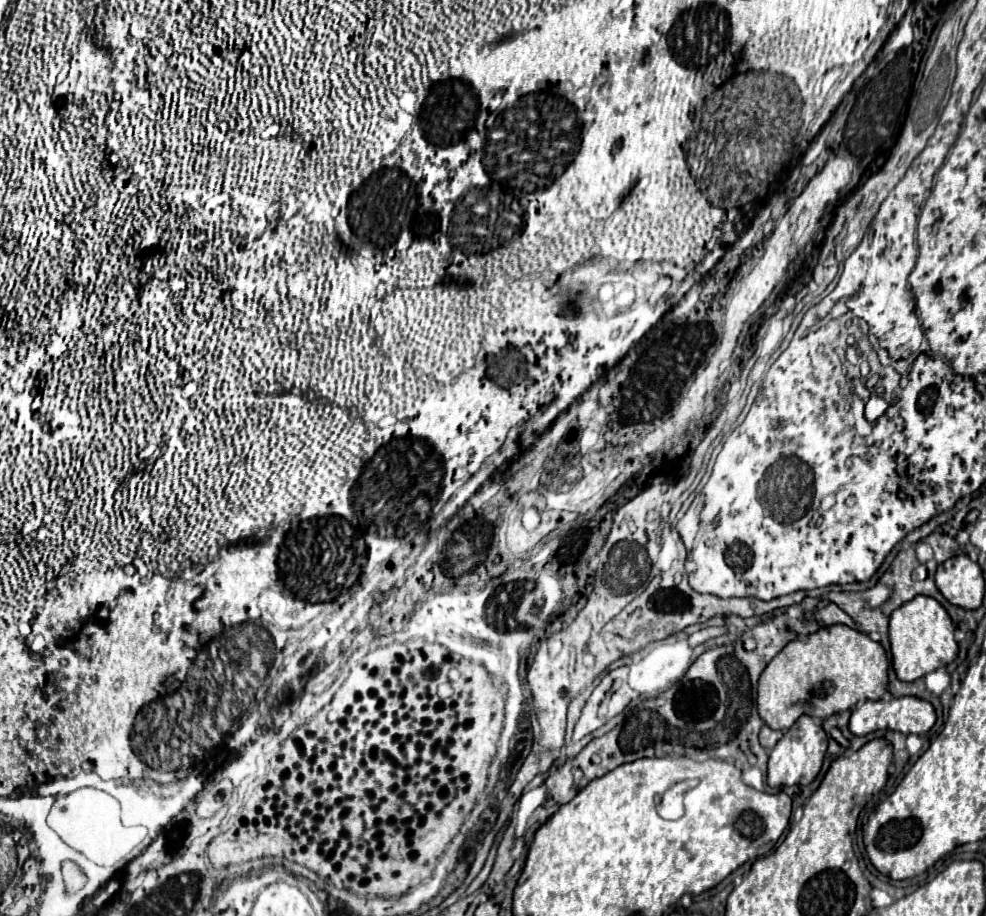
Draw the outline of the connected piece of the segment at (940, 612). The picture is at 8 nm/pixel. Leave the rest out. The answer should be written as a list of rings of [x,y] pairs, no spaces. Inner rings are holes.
[[[918,595],[898,607],[890,617],[890,645],[892,667],[900,681],[916,681],[930,671],[954,661],[958,655],[958,641],[954,639],[954,631],[956,627],[948,611],[934,597]]]

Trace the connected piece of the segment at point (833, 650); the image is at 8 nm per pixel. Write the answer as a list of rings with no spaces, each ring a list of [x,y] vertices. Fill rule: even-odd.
[[[830,625],[822,627],[812,635],[790,641],[764,669],[758,681],[758,713],[770,729],[788,731],[800,715],[810,717],[830,717],[840,711],[848,711],[854,703],[866,699],[882,699],[888,691],[888,657],[880,643],[872,641],[866,633],[852,629],[848,625]]]

